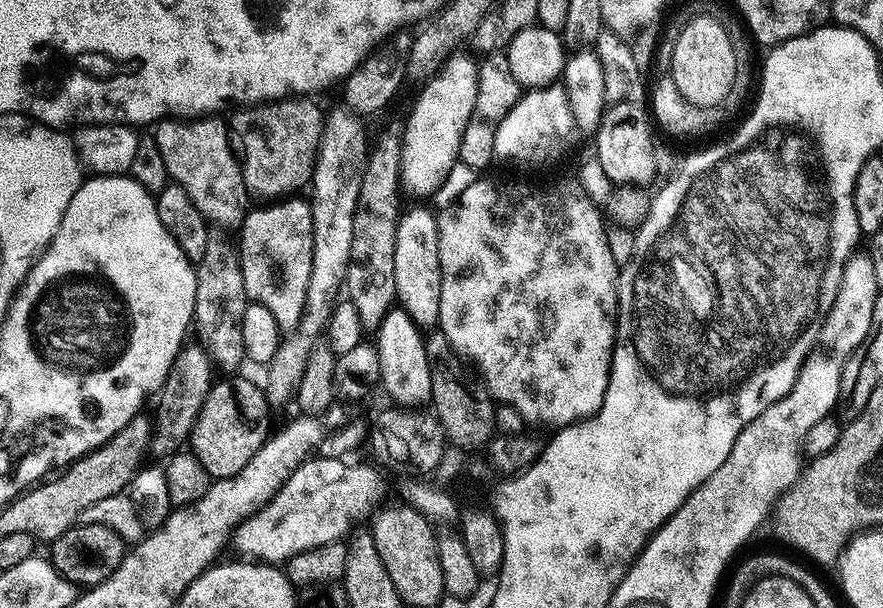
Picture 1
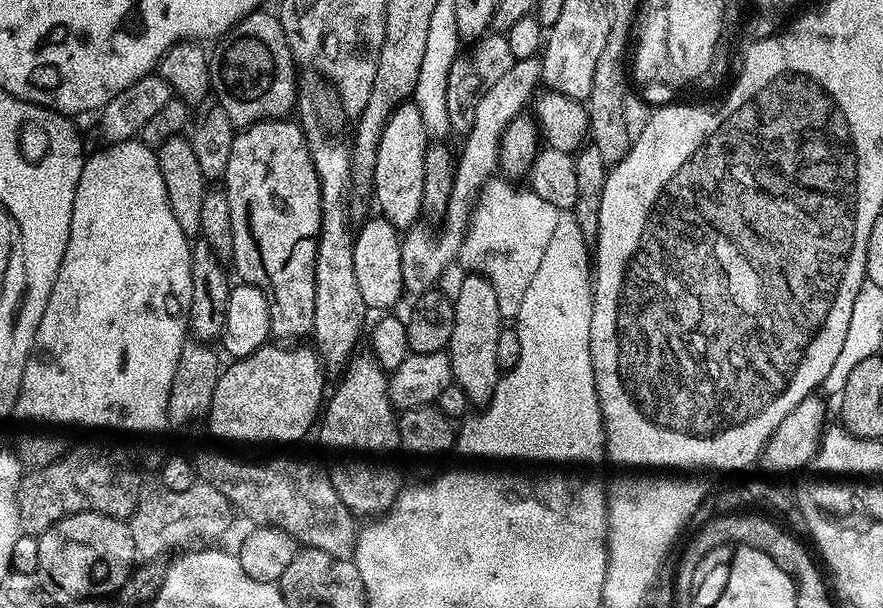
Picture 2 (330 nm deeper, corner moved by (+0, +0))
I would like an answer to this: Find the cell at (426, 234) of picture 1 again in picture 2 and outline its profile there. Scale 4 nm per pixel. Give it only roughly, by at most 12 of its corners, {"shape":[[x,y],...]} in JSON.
{"shape":[[399,104],[378,142],[371,195],[397,230],[421,219],[430,137]]}

